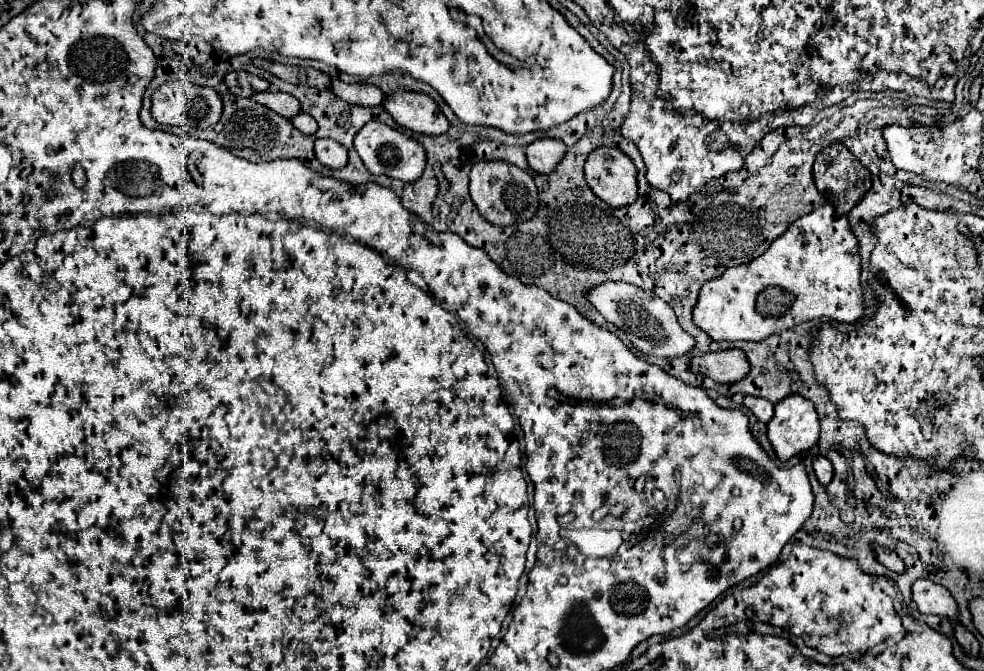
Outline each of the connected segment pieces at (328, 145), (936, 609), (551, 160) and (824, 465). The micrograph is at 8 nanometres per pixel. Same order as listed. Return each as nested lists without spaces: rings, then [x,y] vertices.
[[[322,138],[322,140],[316,140],[316,158],[322,166],[326,168],[332,168],[332,170],[340,170],[346,166],[348,162],[348,150],[346,146],[330,140],[330,138]]]
[[[916,580],[912,586],[912,600],[916,602],[918,610],[922,614],[934,614],[940,618],[956,620],[958,618],[958,606],[952,594],[930,580]]]
[[[554,138],[536,140],[526,148],[526,158],[530,168],[540,174],[550,174],[552,170],[556,170],[556,164],[564,160],[564,154],[566,154],[566,144]]]
[[[816,456],[814,458],[814,472],[816,472],[816,478],[820,484],[828,484],[832,480],[832,474],[834,474],[834,468],[830,464],[830,460],[826,456]]]

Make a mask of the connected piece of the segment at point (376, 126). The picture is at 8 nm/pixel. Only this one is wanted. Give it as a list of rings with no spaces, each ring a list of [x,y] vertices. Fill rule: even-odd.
[[[372,120],[362,126],[362,130],[356,134],[354,146],[356,146],[356,152],[362,158],[364,166],[372,174],[384,174],[388,178],[396,178],[402,182],[414,182],[422,176],[422,172],[426,168],[426,154],[424,154],[422,144],[418,144],[416,140],[408,138],[406,134],[402,134],[378,120]]]

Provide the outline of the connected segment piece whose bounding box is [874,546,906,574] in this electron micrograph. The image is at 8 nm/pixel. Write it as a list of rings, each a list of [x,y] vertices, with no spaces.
[[[874,546],[876,548],[876,558],[888,568],[888,570],[892,570],[892,572],[898,572],[898,574],[902,574],[906,568],[904,568],[904,562],[900,560],[900,556],[896,554],[896,552],[892,552],[892,550],[888,550],[888,548],[882,548],[882,546]]]

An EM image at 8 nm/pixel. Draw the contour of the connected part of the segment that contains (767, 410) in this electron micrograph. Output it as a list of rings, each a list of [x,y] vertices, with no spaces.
[[[746,396],[744,398],[744,406],[752,410],[752,414],[760,420],[760,422],[770,422],[772,414],[774,414],[774,404],[764,400],[764,398],[756,398],[756,396]]]

